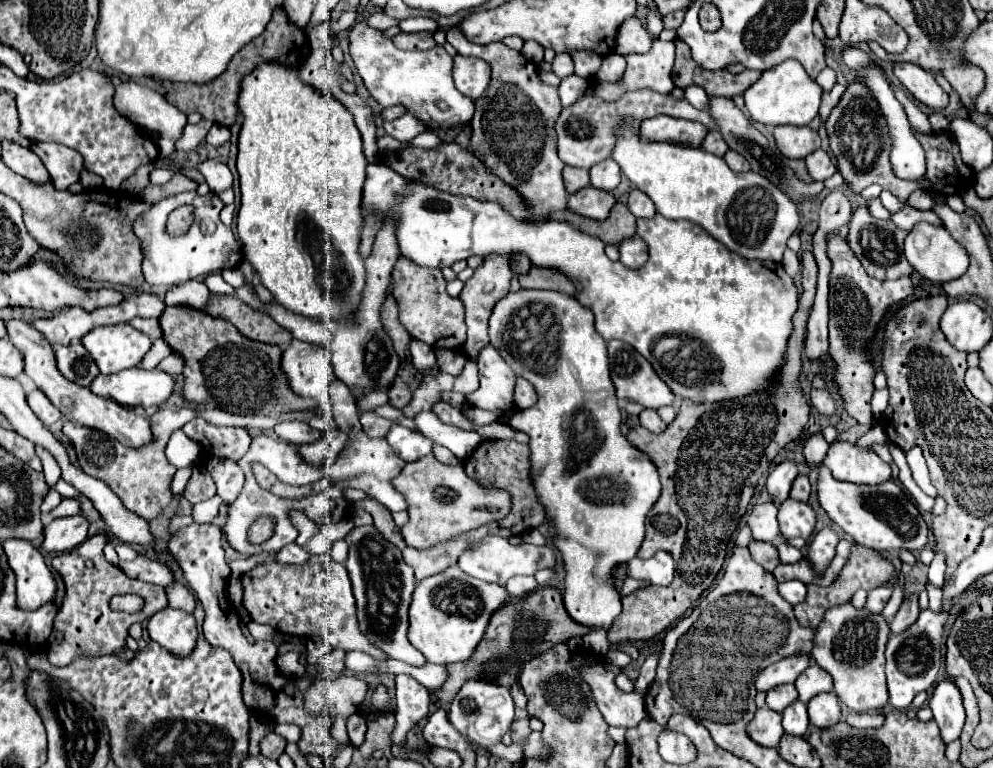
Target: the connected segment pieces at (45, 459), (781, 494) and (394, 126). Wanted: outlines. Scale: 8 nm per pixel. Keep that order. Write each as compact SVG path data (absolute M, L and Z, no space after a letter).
M36 445L36 453L38 457L42 459L42 465L44 465L44 477L46 477L46 483L50 485L50 489L54 489L56 481L60 479L60 467L58 467L58 461L40 445Z
M784 461L772 469L772 473L766 479L766 489L768 489L768 495L772 497L774 505L780 505L788 499L790 487L792 487L792 481L796 479L796 475L798 475L798 469L792 461Z
M402 115L400 119L394 119L394 121L384 121L384 131L388 135L392 135L394 139L400 139L400 141L412 141L416 135L428 131L428 127L418 121L414 115Z

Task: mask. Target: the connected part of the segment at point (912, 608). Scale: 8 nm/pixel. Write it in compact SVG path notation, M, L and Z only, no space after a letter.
M906 595L896 617L890 623L890 631L892 635L896 635L898 631L904 631L906 627L910 627L910 623L914 623L914 619L918 619L920 615L920 607L918 607L918 595Z

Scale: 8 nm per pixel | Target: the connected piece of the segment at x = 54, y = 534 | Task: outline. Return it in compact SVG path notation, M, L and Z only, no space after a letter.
M84 515L60 517L44 527L44 543L42 549L48 553L72 551L78 547L88 535L88 519Z

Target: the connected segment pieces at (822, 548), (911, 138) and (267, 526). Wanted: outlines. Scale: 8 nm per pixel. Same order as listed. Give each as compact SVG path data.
M822 529L816 533L814 541L808 547L808 555L806 555L806 559L810 559L810 563L814 565L816 571L824 571L828 567L828 563L832 561L834 553L836 553L838 541L840 541L840 537L834 529Z
M872 67L872 69L860 69L858 71L858 77L862 77L862 81L870 87L874 99L878 99L878 105L882 107L882 113L884 113L884 119L888 121L888 127L890 127L890 135L892 135L892 153L890 153L890 161L892 161L892 169L894 173L900 177L900 179L908 179L908 181L918 181L922 179L922 175L926 173L926 159L924 159L924 149L922 145L918 143L910 123L908 123L908 117L902 109L902 105L896 101L888 81L884 79L882 71Z
M256 517L248 529L248 541L252 545L260 545L268 541L274 535L274 525L276 525L274 517Z

